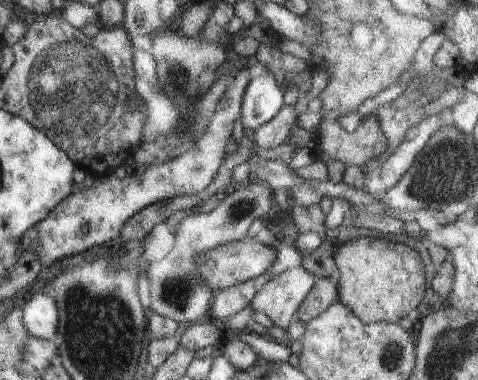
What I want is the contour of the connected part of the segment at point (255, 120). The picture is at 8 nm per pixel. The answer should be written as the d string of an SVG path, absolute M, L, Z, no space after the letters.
M266 69L256 71L248 82L246 89L244 89L240 103L239 118L243 127L254 131L267 121L270 121L284 105L283 95L283 83L277 82L271 72Z

